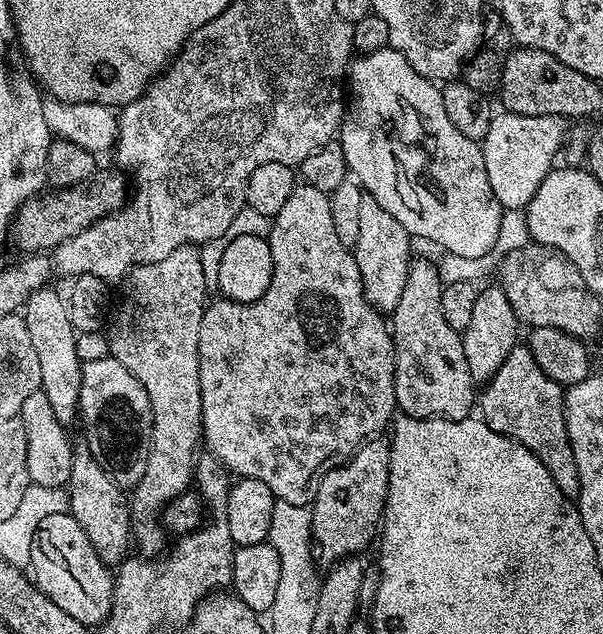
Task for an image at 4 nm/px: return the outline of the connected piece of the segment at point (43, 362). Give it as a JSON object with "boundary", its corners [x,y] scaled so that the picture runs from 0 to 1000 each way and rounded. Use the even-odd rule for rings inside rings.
{"boundary":[[[90,453],[63,456],[46,472],[40,498],[46,509],[46,528],[60,560],[66,560],[66,598],[73,623],[80,623],[80,637],[93,653],[93,661],[111,674],[131,662],[129,637],[133,636],[133,598],[136,596],[138,569],[128,563],[128,535],[116,502],[116,484],[108,467],[103,468]]]}

